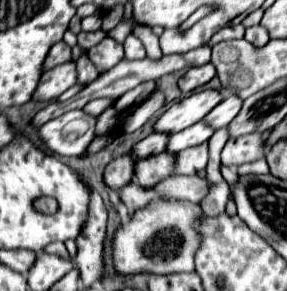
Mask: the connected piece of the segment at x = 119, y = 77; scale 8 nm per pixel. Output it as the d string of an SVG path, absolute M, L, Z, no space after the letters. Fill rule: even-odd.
M208 45L198 47L198 49L192 49L192 51L188 51L188 53L180 53L180 55L164 55L164 57L158 59L158 61L148 59L148 57L146 57L146 59L140 59L140 61L122 59L116 67L112 67L110 71L98 75L96 81L92 81L90 85L86 85L78 95L74 95L74 97L68 99L66 103L54 101L54 103L50 103L48 107L44 107L44 109L34 117L34 123L38 123L38 127L40 127L40 125L44 125L46 121L64 115L66 111L82 109L82 107L84 107L88 101L92 101L92 99L98 99L98 97L120 97L120 95L124 95L126 91L130 91L130 89L134 89L136 85L140 85L142 81L152 81L152 79L164 77L164 75L168 75L168 73L176 73L176 71L182 71L182 69L190 69L190 67L194 67L194 65L204 65L204 63L208 63L208 61L210 61L210 47L208 47Z

